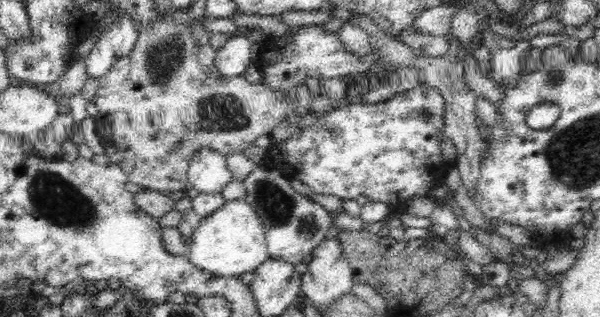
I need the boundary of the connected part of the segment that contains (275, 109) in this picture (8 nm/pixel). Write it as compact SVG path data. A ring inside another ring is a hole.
M157 19L138 32L134 49L98 78L94 96L99 115L96 126L108 162L119 165L127 174L128 181L151 191L185 191L189 187L188 171L194 155L201 150L213 150L225 158L231 154L244 153L254 143L263 143L271 132L285 121L289 112L297 106L311 107L313 97L305 84L289 90L287 94L277 92L259 84L249 83L243 75L235 78L212 78L207 76L197 59L197 39L193 37L189 24L173 19Z

